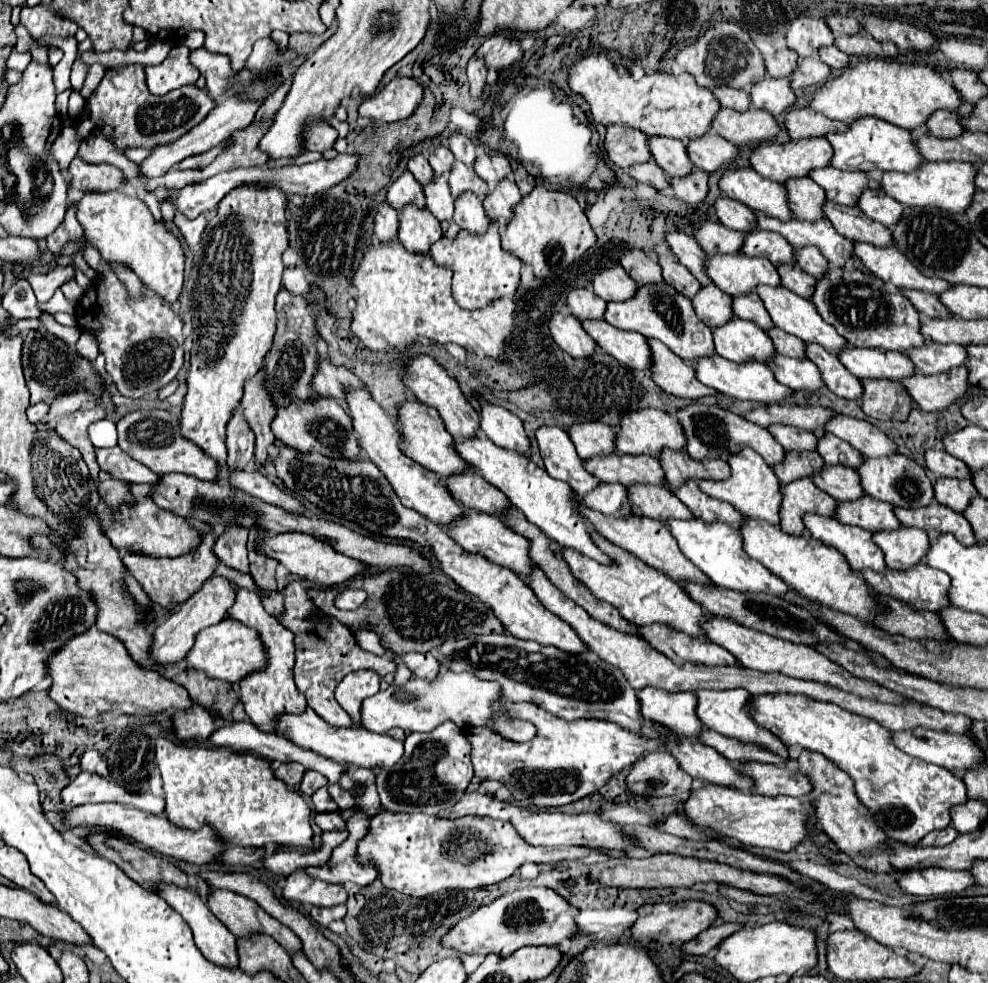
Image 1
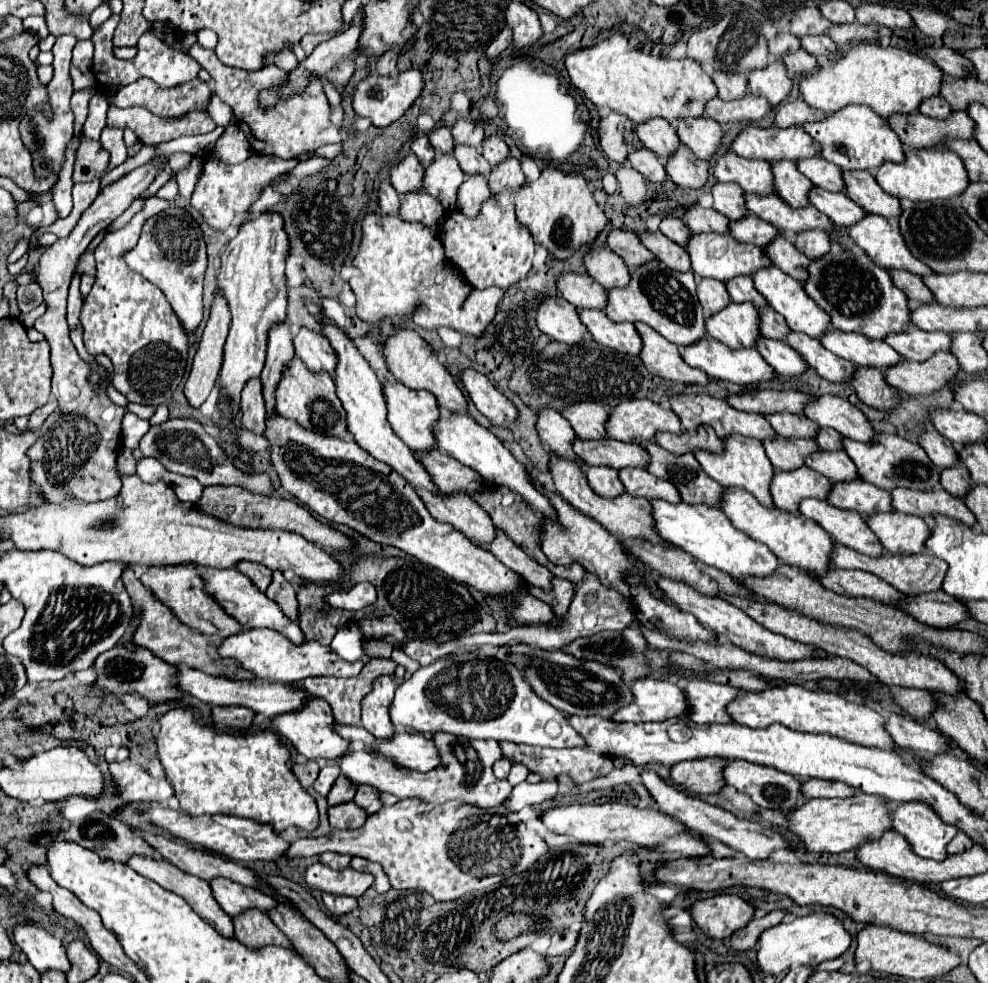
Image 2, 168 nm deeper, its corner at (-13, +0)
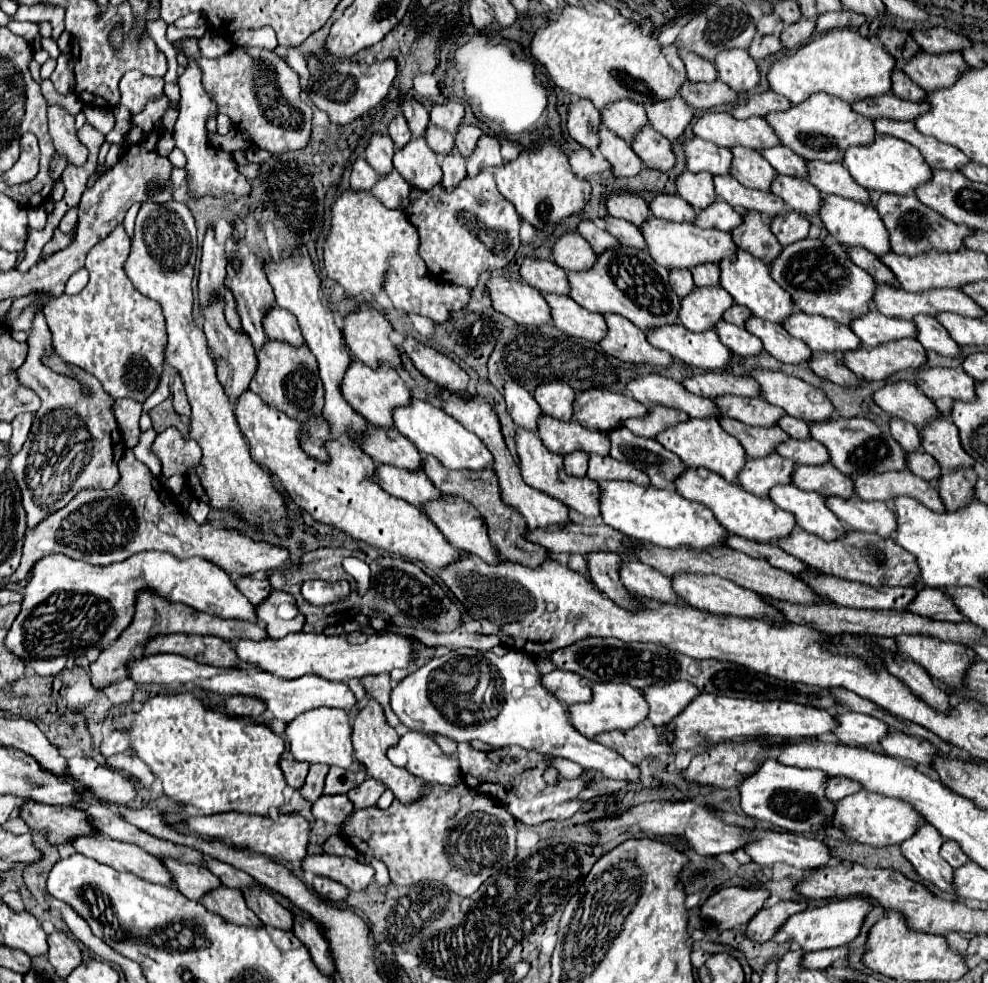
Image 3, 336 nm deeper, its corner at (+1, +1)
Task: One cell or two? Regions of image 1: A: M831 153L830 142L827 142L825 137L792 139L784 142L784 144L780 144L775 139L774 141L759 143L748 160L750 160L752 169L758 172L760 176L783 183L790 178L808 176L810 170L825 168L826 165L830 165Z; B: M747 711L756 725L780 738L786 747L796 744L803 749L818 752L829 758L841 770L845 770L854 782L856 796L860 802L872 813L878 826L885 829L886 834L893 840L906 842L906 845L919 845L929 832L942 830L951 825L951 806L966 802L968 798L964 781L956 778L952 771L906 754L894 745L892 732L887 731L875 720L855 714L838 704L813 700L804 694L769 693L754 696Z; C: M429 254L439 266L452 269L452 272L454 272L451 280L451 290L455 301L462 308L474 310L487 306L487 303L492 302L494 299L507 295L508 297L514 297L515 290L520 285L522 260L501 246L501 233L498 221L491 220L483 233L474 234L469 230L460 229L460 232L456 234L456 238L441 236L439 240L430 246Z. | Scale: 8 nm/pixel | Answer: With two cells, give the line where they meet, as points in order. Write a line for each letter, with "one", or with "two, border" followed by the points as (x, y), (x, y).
A: one
B: one
C: one

